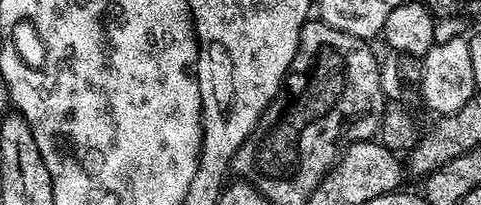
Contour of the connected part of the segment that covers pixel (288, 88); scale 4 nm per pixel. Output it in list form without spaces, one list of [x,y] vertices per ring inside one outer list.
[[[310,18],[304,23],[300,31],[300,45],[288,73],[284,75],[280,91],[260,115],[260,121],[246,142],[238,146],[232,159],[231,171],[235,175],[237,172],[240,175],[237,177],[243,183],[251,188],[259,184],[290,184],[294,174],[294,154],[306,130],[330,114],[334,118],[336,134],[340,132],[342,124],[346,124],[350,118],[354,120],[354,112],[340,114],[340,120],[336,120],[338,106],[348,94],[348,84],[352,80],[354,68],[350,66],[350,56],[354,54],[354,37],[354,34],[346,34],[319,18]]]

